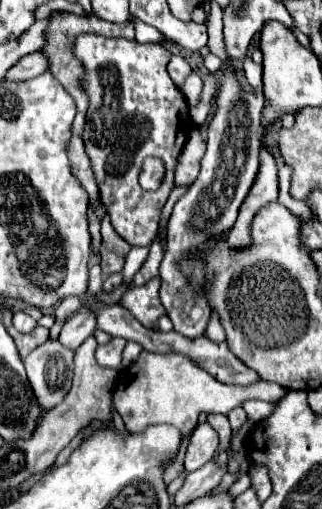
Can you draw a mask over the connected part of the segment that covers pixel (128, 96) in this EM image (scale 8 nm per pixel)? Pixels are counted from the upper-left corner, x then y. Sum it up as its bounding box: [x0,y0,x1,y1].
[75,35,191,245]

